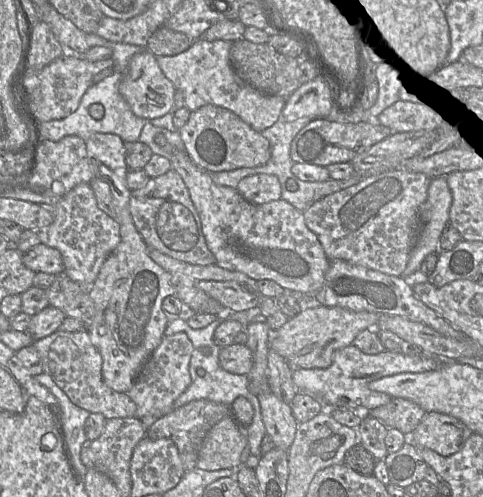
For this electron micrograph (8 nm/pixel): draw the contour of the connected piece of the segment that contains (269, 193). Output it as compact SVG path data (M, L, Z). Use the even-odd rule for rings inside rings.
M255 174L242 178L235 188L249 203L265 204L281 199L278 178L270 174Z

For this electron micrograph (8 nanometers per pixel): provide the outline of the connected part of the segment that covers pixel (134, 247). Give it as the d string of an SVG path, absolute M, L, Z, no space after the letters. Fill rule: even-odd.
M127 212L127 220L120 224L120 242L103 263L89 294L94 301L96 315L87 331L102 356L103 380L114 391L126 393L146 361L160 345L170 322L171 317L162 307L163 300L167 296L176 295L171 275L150 258L148 246L136 229L130 212Z

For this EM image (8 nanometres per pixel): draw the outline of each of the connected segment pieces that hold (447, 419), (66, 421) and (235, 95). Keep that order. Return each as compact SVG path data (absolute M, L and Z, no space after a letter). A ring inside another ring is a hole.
M428 412L407 438L416 448L428 448L442 456L450 456L465 444L462 431L455 425L462 429L467 427L447 414Z
M42 372L34 377L57 398L61 407L64 441L72 466L81 477L84 477L88 468L82 463L80 452L82 444L87 440L84 424L90 412L73 404L48 374Z
M197 39L186 51L175 56L156 56L156 60L175 89L183 92L185 107L190 112L204 105L215 105L230 110L254 130L262 132L278 121L287 98L263 94L245 83L231 67L231 46L231 41Z

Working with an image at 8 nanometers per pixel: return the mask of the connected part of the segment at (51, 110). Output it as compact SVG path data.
M62 55L40 71L27 71L23 83L31 112L39 123L66 118L78 109L93 77L102 70L113 69L113 65L112 58L90 62L83 57Z

